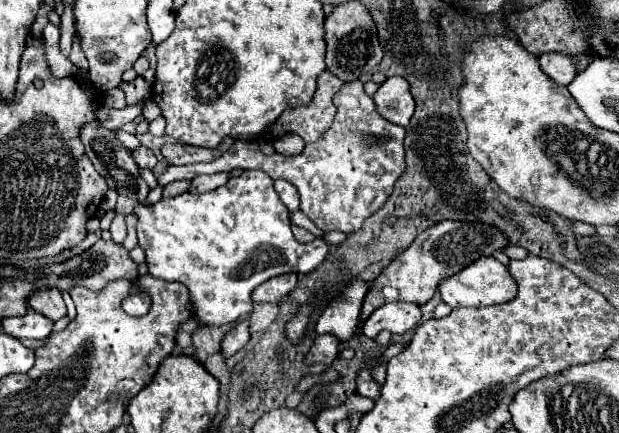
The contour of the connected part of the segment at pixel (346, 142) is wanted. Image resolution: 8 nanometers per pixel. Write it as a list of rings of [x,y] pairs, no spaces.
[[[350,81],[336,93],[334,99],[338,113],[332,127],[324,133],[322,139],[304,147],[300,155],[284,157],[280,153],[264,155],[258,149],[256,141],[236,141],[220,159],[212,163],[196,163],[184,167],[168,167],[162,175],[158,175],[158,185],[168,185],[180,179],[192,181],[198,175],[212,175],[220,171],[232,169],[262,169],[272,179],[286,179],[296,185],[300,193],[302,211],[324,231],[358,231],[372,215],[378,211],[388,195],[396,179],[404,173],[404,127],[386,121],[372,101],[362,89],[360,81]]]

